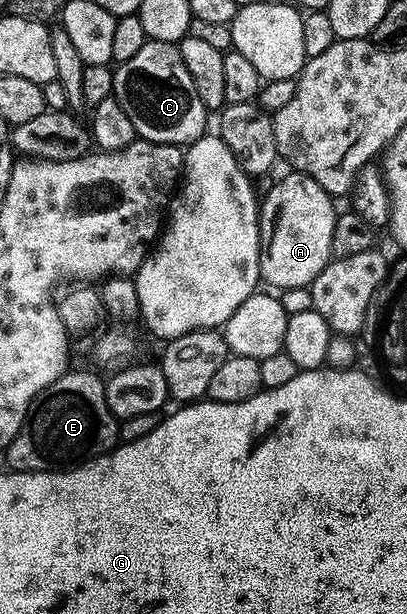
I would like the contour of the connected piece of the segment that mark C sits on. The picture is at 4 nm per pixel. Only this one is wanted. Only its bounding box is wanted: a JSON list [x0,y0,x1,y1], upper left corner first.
[112,41,210,145]

